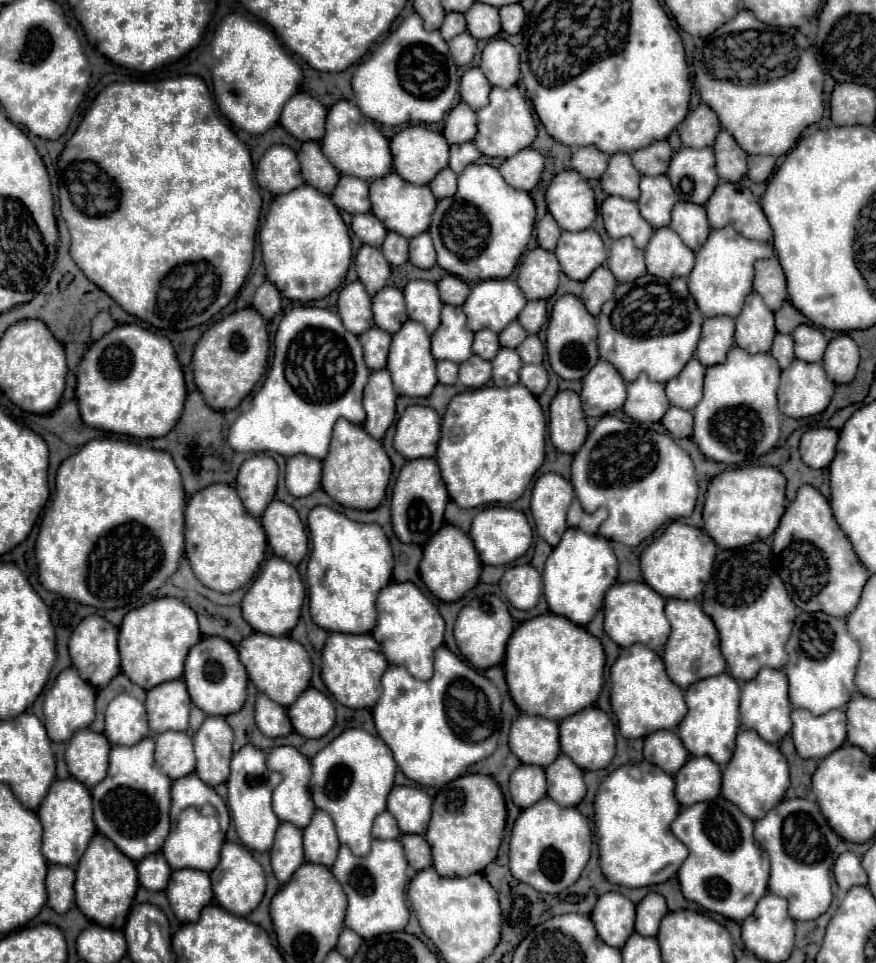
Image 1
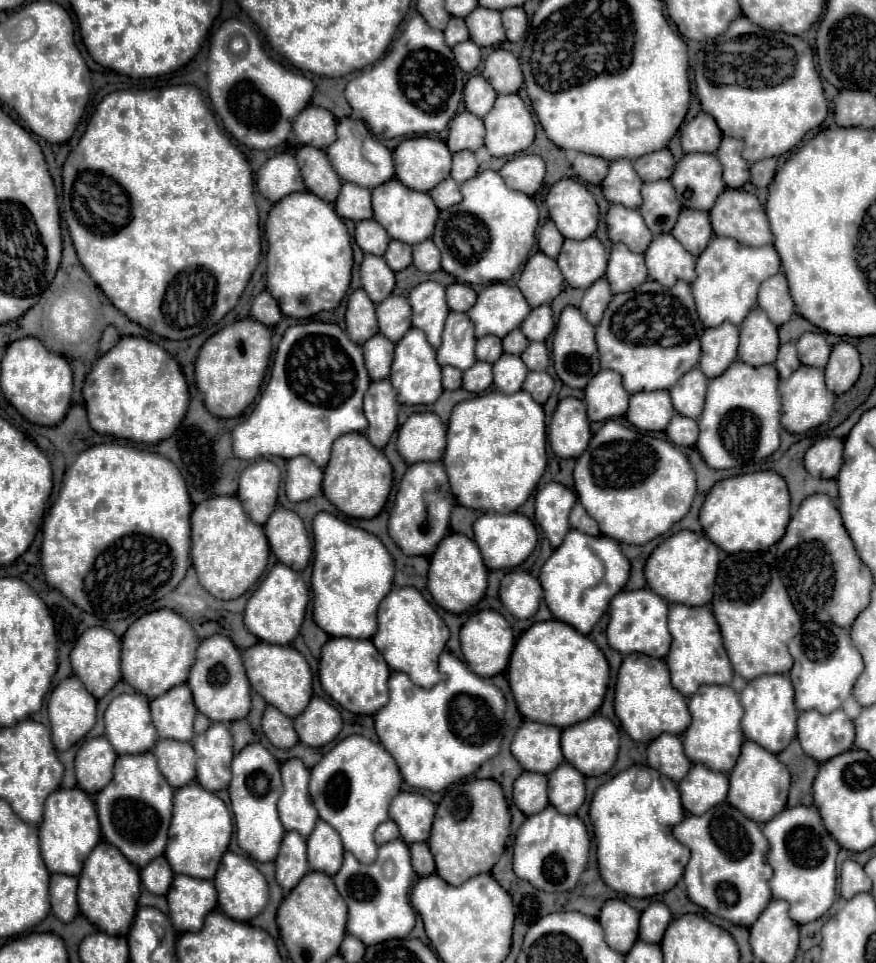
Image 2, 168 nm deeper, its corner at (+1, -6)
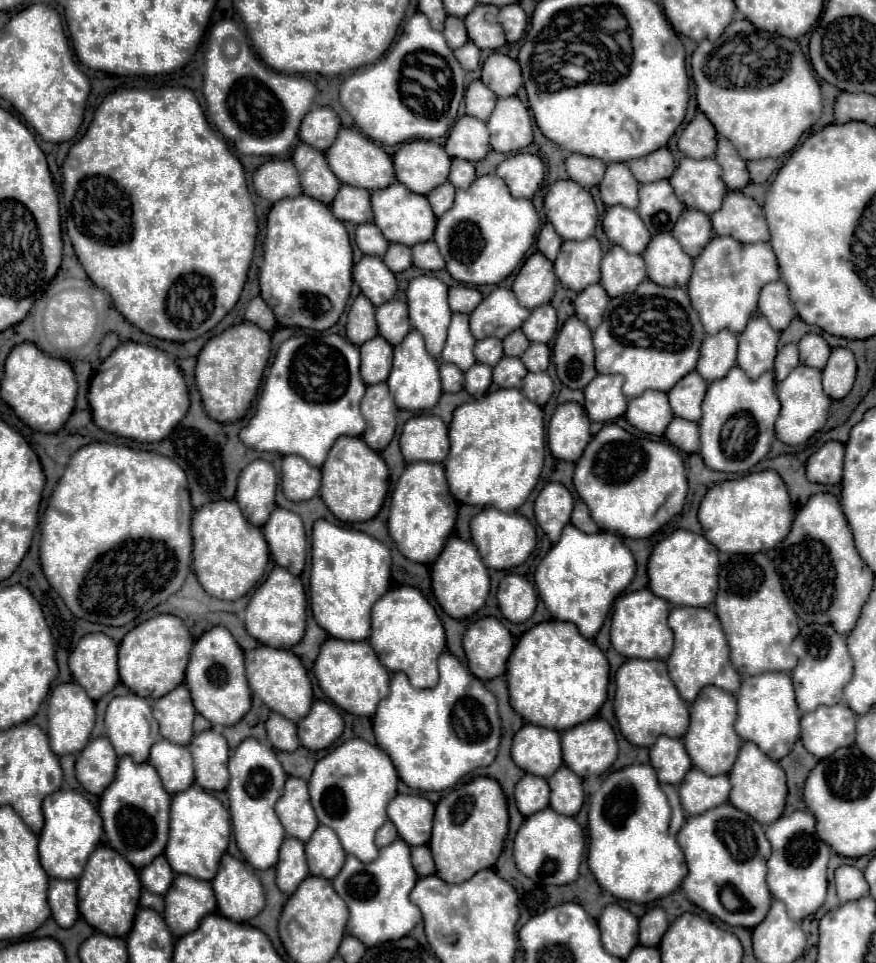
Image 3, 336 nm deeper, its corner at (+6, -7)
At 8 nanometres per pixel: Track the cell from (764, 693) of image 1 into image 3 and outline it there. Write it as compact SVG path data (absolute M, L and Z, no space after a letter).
M765 672L743 678L741 690L737 692L737 706L739 706L739 716L735 722L735 730L743 740L757 742L757 746L761 746L761 750L765 750L765 754L773 760L781 760L791 752L801 732L799 728L801 716L789 674Z

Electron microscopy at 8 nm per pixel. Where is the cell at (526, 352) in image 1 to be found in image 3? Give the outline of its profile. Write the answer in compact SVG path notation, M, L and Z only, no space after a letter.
M531 344L529 350L525 350L525 354L521 356L521 360L525 362L529 372L543 372L549 366L549 346L547 344Z

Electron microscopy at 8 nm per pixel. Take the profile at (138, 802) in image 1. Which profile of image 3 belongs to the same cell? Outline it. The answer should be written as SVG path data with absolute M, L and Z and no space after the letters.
M123 756L117 766L117 776L113 784L103 792L99 806L109 844L135 868L147 866L153 862L153 858L157 858L157 854L165 850L169 838L169 806L171 796L161 786L157 770L153 770L149 762L135 764L131 758Z

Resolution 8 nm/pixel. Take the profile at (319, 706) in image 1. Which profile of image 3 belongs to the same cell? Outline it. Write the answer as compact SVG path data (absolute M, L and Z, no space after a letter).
M315 700L311 712L297 724L301 744L309 750L325 750L343 734L343 718L329 702Z

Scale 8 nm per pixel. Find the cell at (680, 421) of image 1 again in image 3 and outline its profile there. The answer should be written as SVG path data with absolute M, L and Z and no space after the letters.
M673 418L665 436L681 452L687 452L687 454L699 452L699 426L697 426L697 422L689 422L689 420L683 420L683 418Z

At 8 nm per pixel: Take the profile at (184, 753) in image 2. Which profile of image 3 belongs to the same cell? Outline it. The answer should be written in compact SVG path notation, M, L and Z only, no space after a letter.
M159 740L151 746L149 764L155 766L161 782L169 794L177 794L187 790L193 776L193 758L185 746L177 746L169 740Z

